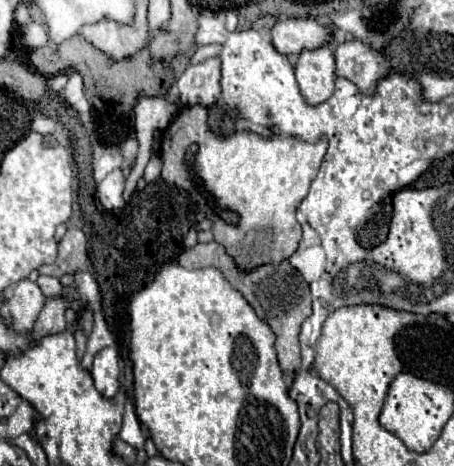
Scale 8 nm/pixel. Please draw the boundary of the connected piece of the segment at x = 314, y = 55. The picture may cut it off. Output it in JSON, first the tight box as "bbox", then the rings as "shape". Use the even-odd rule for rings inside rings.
{"bbox":[295,46,335,106],"shape":[[[331,46],[303,50],[295,66],[295,78],[301,96],[311,106],[329,100],[335,90],[335,58]]]}

